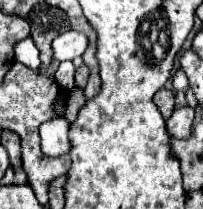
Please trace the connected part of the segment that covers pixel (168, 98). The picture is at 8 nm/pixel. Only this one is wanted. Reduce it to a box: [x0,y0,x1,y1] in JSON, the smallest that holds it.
[154,90,174,118]

